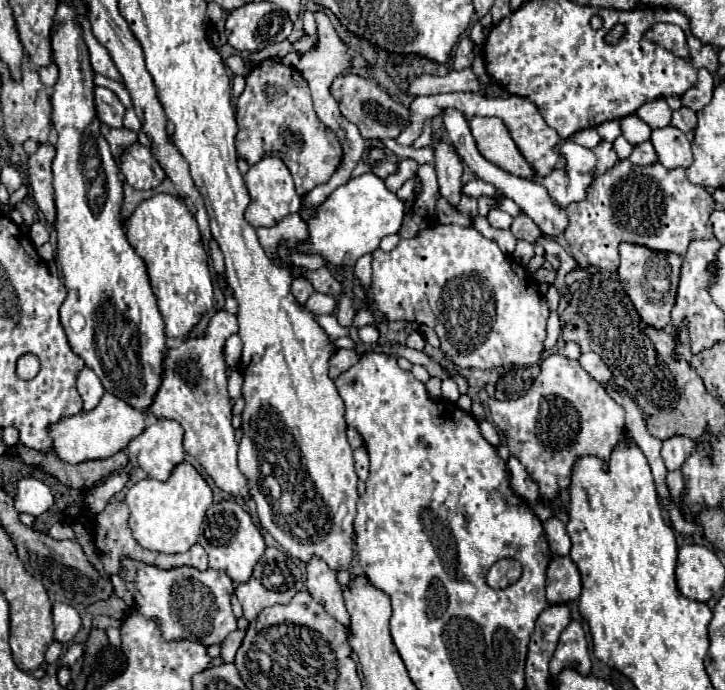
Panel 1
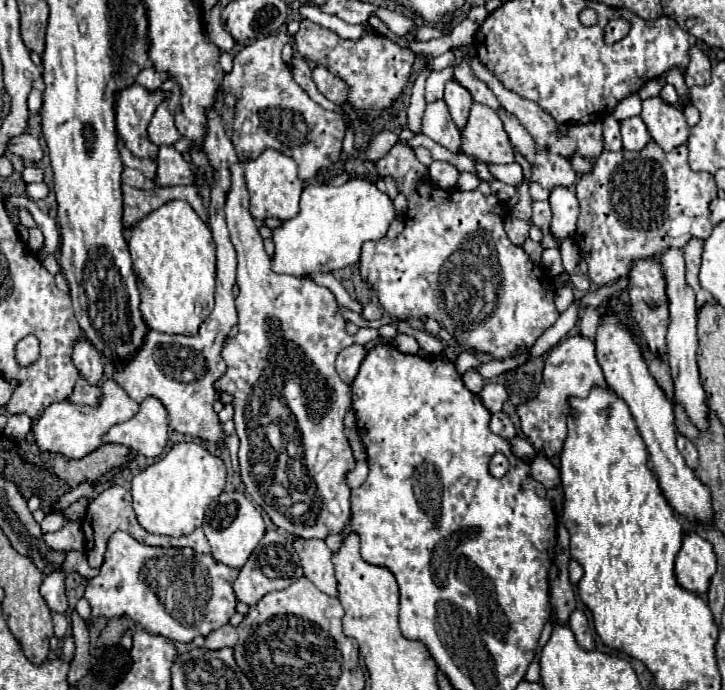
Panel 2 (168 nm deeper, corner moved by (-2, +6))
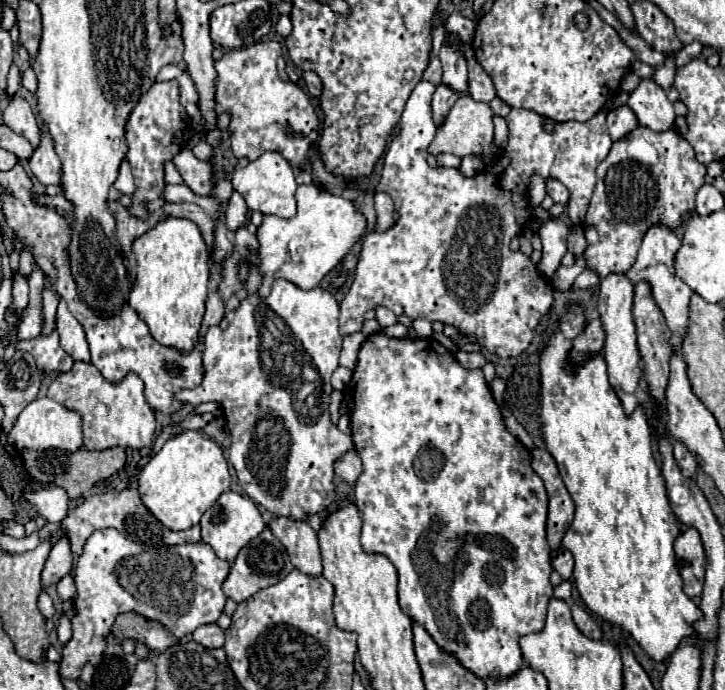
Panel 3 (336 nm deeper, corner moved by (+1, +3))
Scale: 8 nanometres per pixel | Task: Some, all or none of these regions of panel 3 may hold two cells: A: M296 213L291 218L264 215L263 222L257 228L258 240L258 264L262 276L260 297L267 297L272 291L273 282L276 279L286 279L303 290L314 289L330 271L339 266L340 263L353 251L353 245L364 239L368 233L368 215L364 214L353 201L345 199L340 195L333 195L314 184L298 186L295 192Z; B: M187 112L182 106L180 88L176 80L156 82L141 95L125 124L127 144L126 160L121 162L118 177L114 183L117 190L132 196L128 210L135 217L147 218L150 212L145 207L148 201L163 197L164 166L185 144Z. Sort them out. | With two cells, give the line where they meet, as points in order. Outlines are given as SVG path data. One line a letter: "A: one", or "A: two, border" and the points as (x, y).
A: one
B: two, border (126, 159), (134, 179), (135, 190), (132, 195)

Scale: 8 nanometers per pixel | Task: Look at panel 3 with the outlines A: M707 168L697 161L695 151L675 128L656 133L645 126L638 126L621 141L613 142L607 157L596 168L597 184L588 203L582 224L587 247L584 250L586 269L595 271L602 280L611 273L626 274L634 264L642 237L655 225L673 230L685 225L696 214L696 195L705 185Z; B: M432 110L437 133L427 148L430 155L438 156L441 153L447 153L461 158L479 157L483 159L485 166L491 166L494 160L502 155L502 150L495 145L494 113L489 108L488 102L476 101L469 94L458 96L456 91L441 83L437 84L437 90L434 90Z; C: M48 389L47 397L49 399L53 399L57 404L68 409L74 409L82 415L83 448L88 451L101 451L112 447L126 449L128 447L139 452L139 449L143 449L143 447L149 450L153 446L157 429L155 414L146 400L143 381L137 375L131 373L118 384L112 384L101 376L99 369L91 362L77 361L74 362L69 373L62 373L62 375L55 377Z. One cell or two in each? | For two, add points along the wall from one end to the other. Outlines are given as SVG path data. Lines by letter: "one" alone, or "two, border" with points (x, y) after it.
A: one
B: two, border (459, 96), (448, 112), (437, 128)
C: one

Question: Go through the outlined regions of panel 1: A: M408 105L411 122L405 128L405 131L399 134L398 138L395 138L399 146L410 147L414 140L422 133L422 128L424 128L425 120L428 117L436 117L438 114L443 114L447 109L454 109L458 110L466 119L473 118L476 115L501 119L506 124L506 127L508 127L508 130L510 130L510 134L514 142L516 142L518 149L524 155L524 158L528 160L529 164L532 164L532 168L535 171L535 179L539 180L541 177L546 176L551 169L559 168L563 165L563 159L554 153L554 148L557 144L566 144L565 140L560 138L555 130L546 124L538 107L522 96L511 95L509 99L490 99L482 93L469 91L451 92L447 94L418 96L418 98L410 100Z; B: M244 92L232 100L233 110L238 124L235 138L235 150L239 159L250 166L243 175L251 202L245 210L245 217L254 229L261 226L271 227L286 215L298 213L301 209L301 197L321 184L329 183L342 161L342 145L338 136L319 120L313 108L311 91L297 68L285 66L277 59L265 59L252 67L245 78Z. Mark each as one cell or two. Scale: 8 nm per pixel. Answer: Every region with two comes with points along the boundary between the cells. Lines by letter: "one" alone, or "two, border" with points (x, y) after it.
A: one
B: two, border (250, 166), (264, 156), (275, 155), (289, 171), (294, 190), (301, 196)

